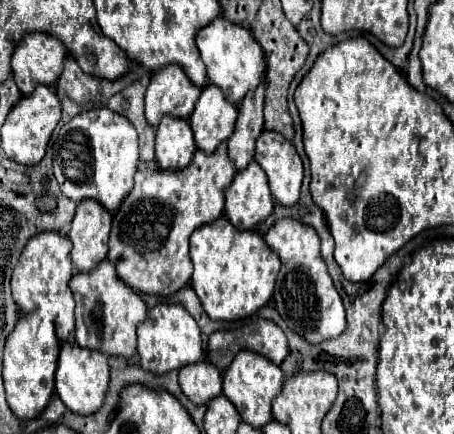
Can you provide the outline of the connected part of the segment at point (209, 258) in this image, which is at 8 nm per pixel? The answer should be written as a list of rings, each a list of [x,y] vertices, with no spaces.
[[[226,216],[218,218],[216,222],[210,222],[206,226],[200,226],[190,236],[190,258],[194,262],[194,274],[192,274],[192,288],[198,294],[206,314],[212,320],[240,320],[256,310],[260,310],[272,296],[276,274],[280,270],[278,254],[266,246],[264,238],[258,236],[252,230],[236,230]]]

